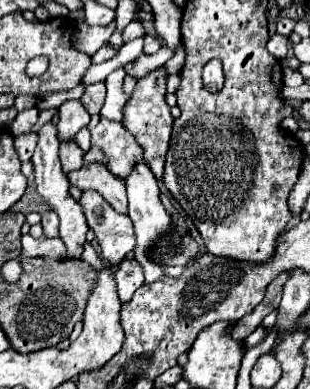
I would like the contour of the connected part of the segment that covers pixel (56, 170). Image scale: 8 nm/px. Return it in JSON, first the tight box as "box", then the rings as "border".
{"box":[32,121,88,259],"border":[[[48,121],[46,125],[42,125],[42,129],[38,131],[38,145],[36,145],[36,151],[32,155],[32,163],[34,163],[34,175],[36,175],[36,191],[38,195],[50,203],[50,207],[56,211],[56,215],[60,217],[60,239],[66,243],[68,247],[68,257],[70,259],[80,259],[82,257],[82,247],[86,243],[86,233],[88,233],[88,223],[86,223],[86,217],[80,209],[80,205],[68,195],[68,179],[66,175],[62,173],[62,165],[60,165],[60,159],[58,159],[58,145],[60,145],[60,139],[58,139],[58,129],[52,121]]]}

